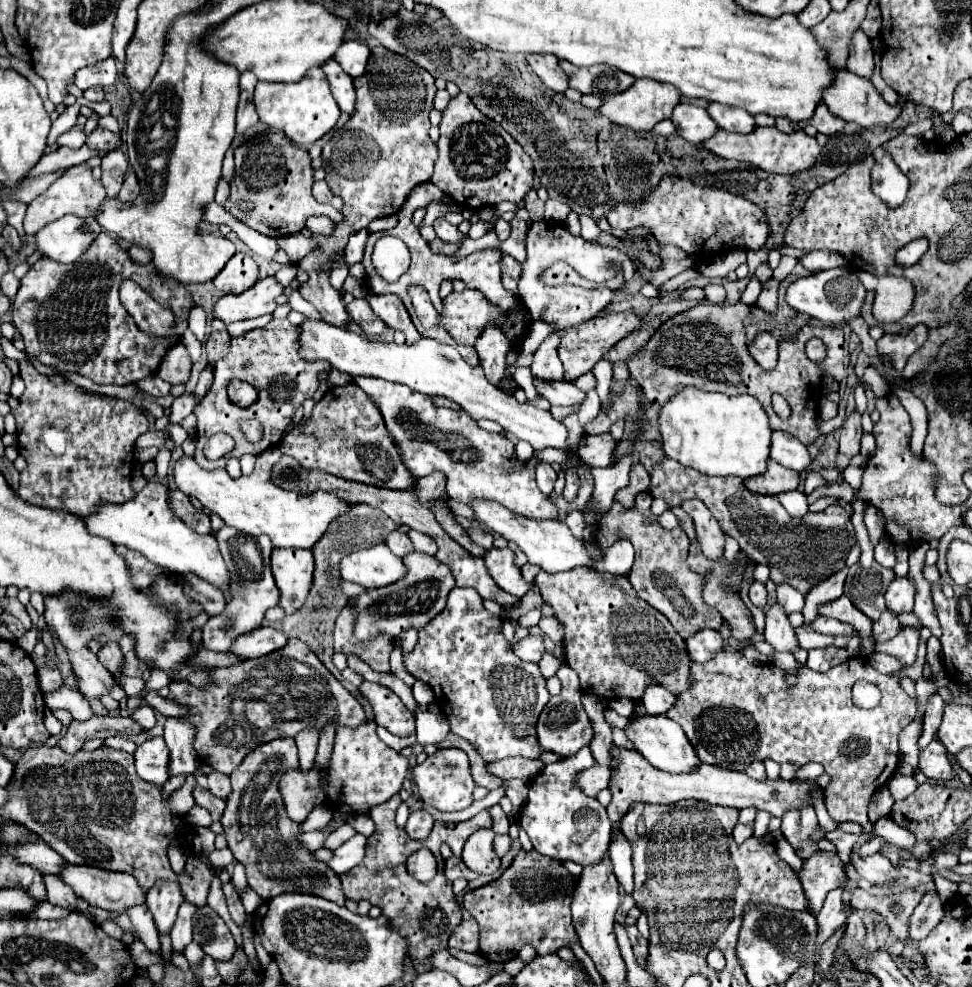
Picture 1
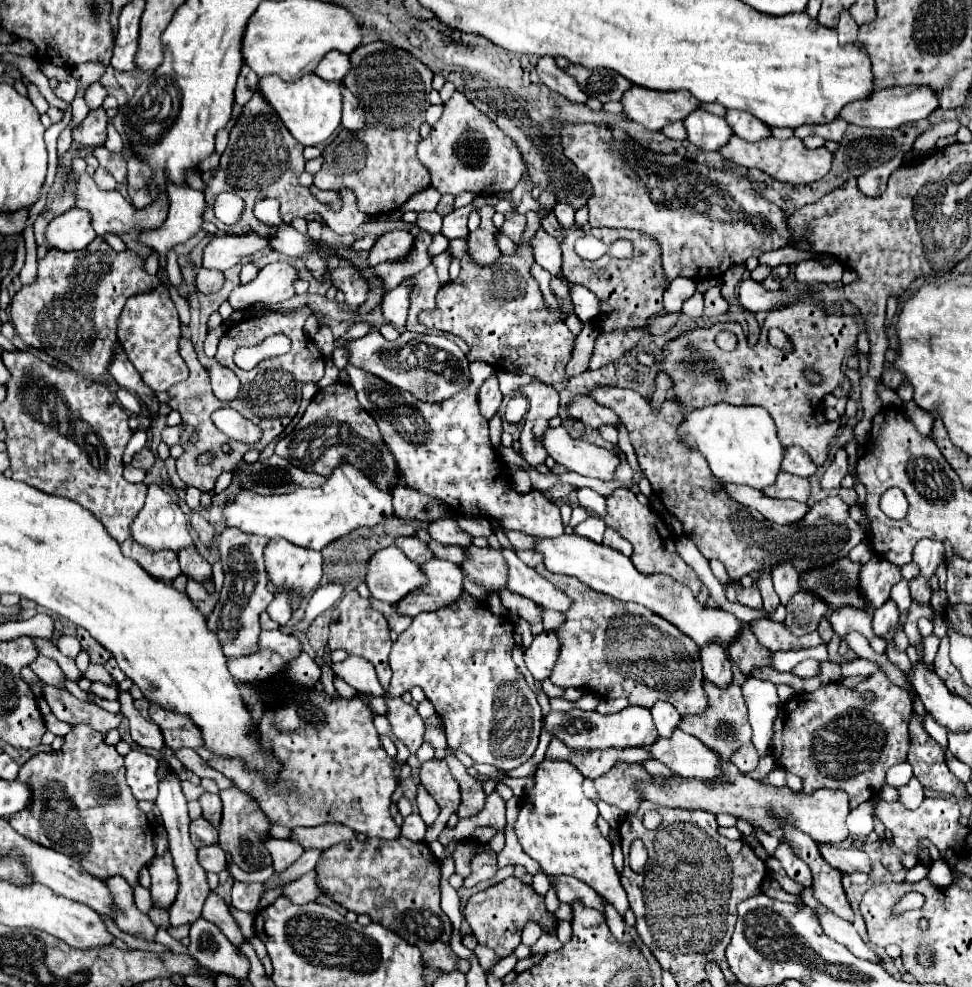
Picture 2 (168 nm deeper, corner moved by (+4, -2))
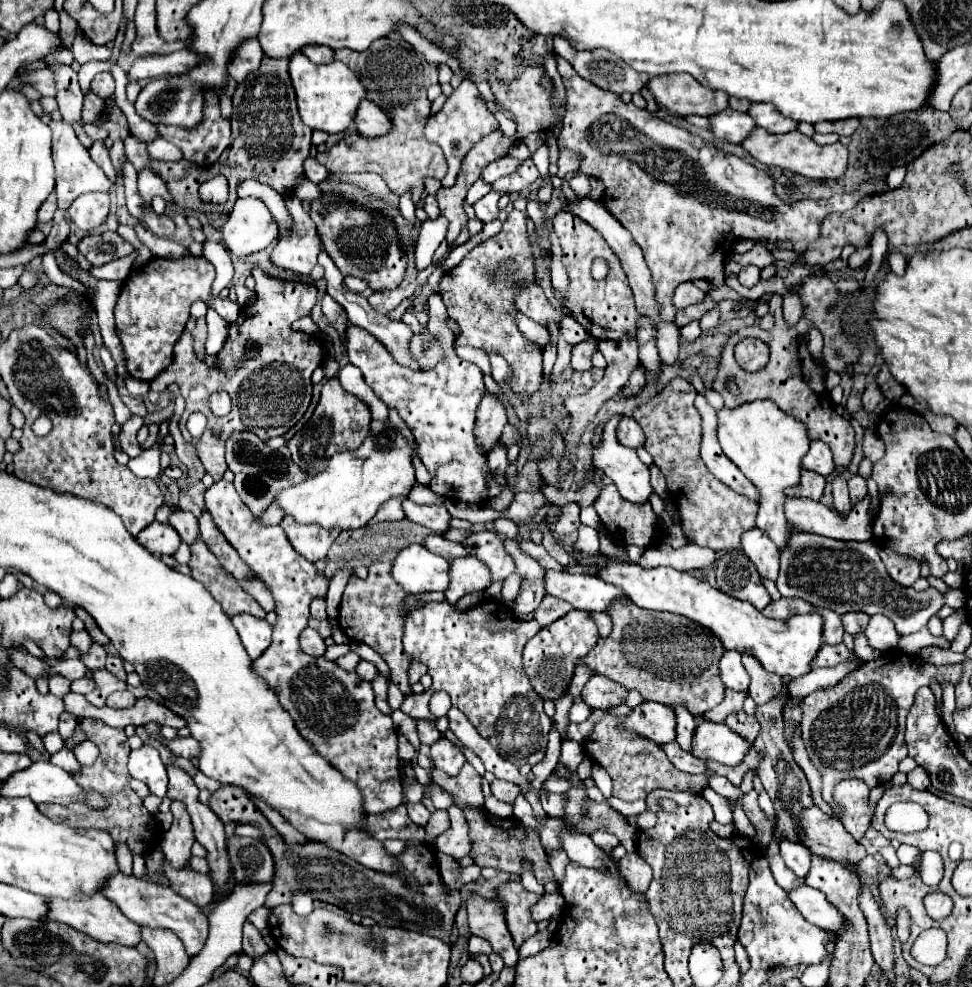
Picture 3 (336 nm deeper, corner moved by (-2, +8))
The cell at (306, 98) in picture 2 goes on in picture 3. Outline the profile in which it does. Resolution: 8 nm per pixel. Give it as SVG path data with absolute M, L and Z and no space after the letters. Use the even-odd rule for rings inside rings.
M296 53L290 59L290 77L298 99L298 109L302 121L310 129L322 129L326 133L342 133L350 127L356 117L358 105L366 99L364 85L356 79L356 73L350 71L344 63L332 61L328 65L314 65L302 53Z

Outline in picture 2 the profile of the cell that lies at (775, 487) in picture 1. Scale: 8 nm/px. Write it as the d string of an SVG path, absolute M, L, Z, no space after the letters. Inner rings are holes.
M784 471L778 473L778 481L774 481L774 485L766 487L762 493L776 497L776 499L796 499L806 503L808 495L810 495L810 483L804 477L796 477L796 475L788 475Z

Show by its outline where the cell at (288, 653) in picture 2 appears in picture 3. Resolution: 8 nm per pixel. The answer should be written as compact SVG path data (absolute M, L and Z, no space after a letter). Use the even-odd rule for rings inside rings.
M306 627L306 629L302 631L302 635L300 635L300 647L302 647L304 653L314 655L314 657L326 653L324 639L322 639L320 633L318 633L316 629L312 629L312 627Z

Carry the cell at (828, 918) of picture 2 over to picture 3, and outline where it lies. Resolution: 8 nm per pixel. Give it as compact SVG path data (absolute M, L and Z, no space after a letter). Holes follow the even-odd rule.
M800 885L788 893L790 901L802 913L802 917L816 927L838 931L842 927L842 915L836 907L832 907L822 891L816 891L808 885Z

